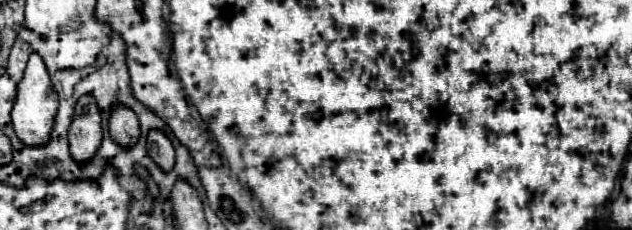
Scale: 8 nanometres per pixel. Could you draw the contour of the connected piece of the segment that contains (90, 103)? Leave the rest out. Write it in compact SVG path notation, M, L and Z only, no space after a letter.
M84 95L76 103L74 121L68 131L70 155L78 163L88 163L100 149L102 143L102 127L100 127L100 111L92 95Z

